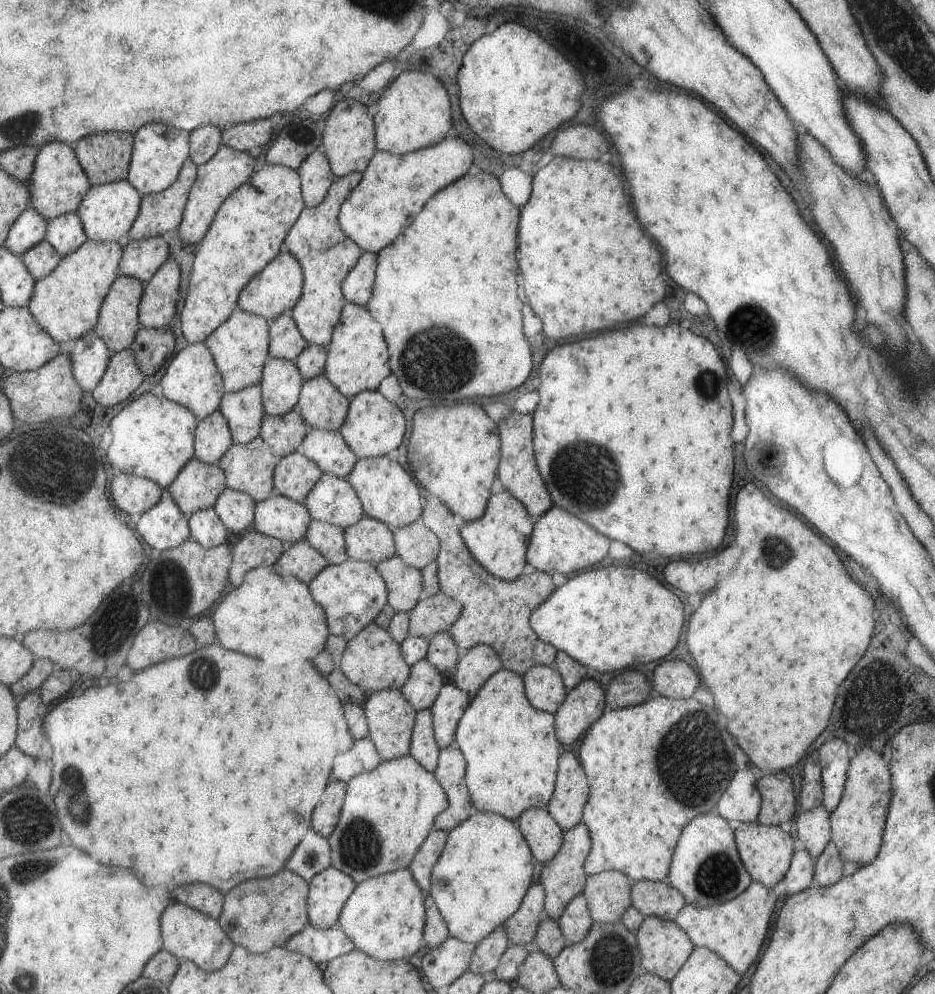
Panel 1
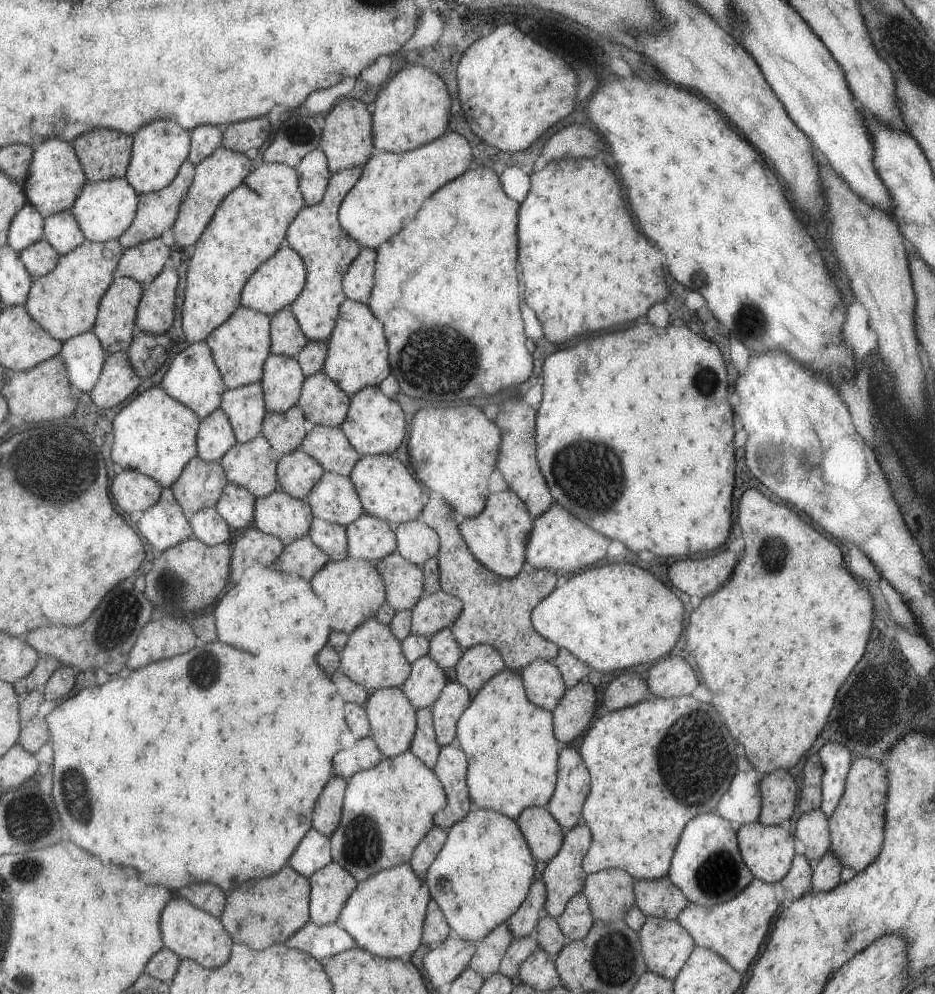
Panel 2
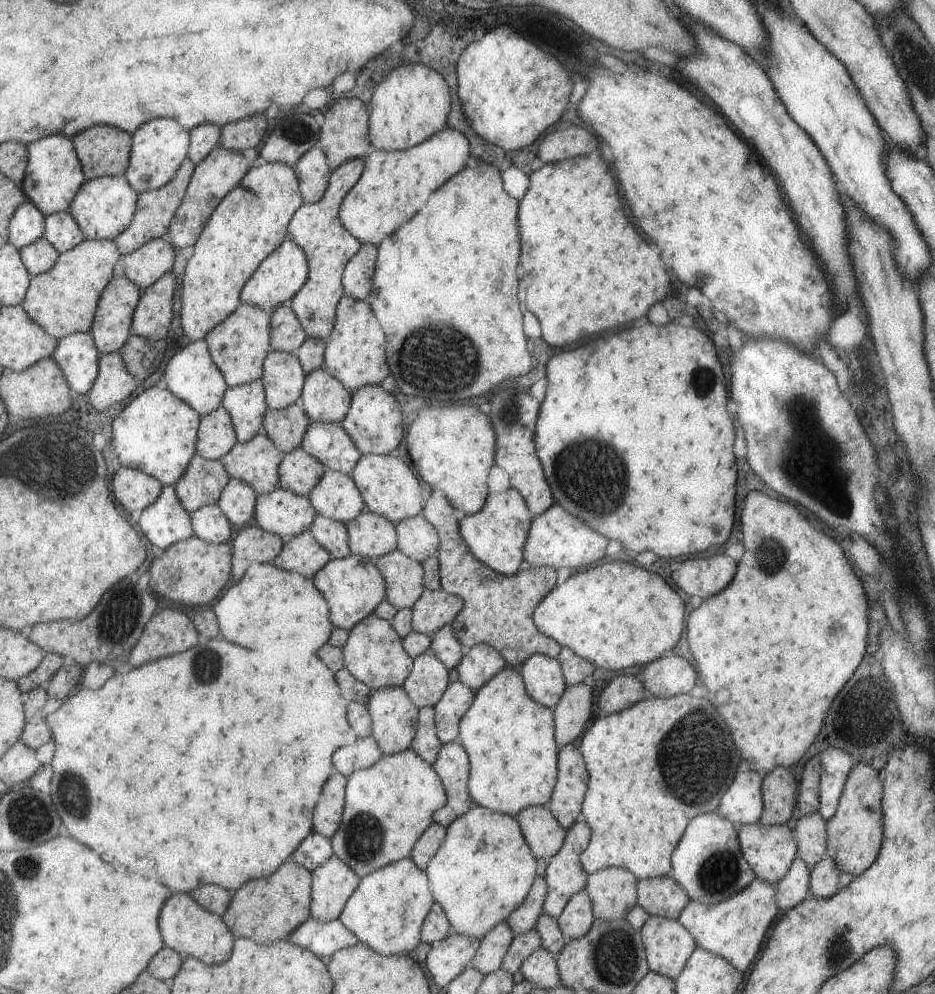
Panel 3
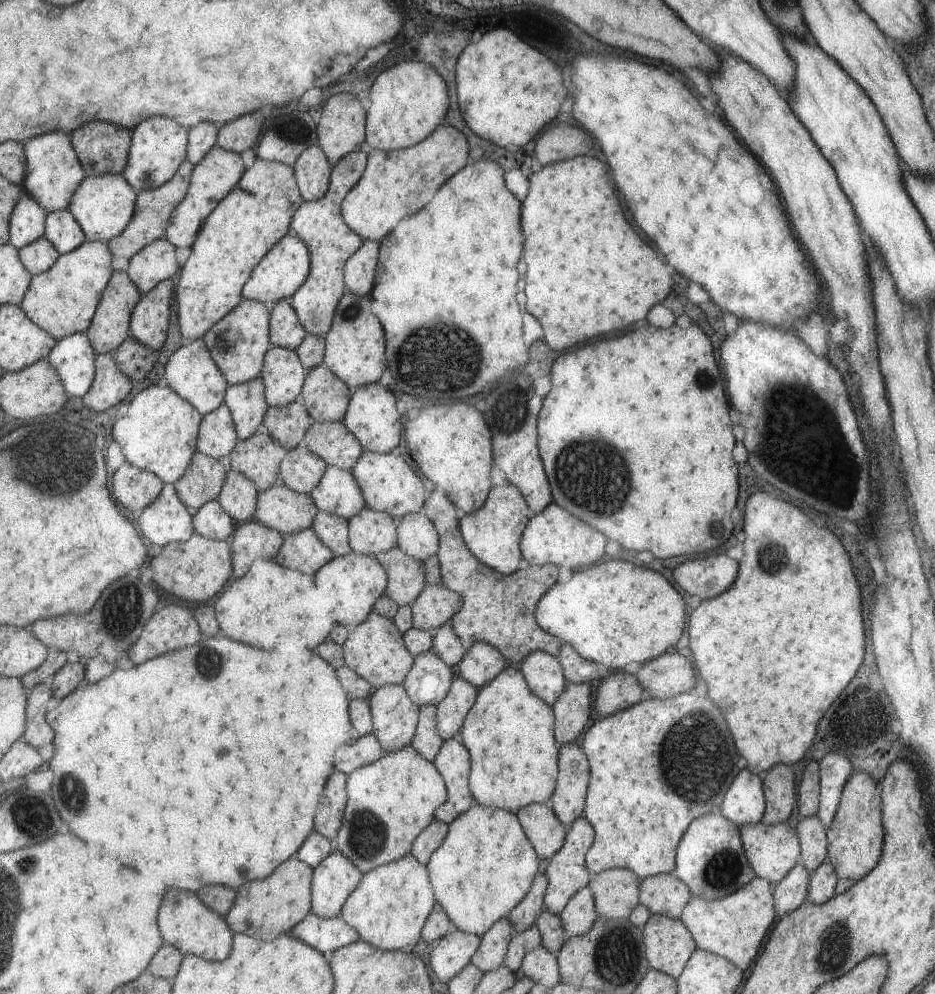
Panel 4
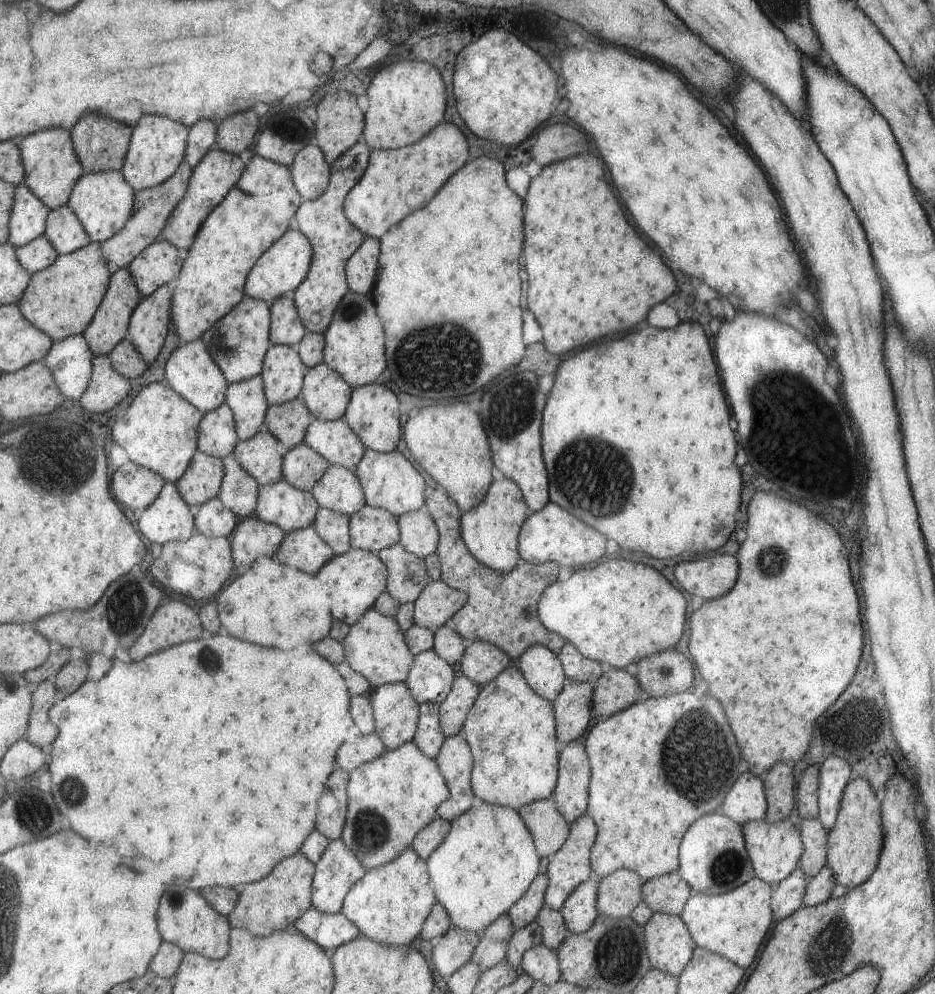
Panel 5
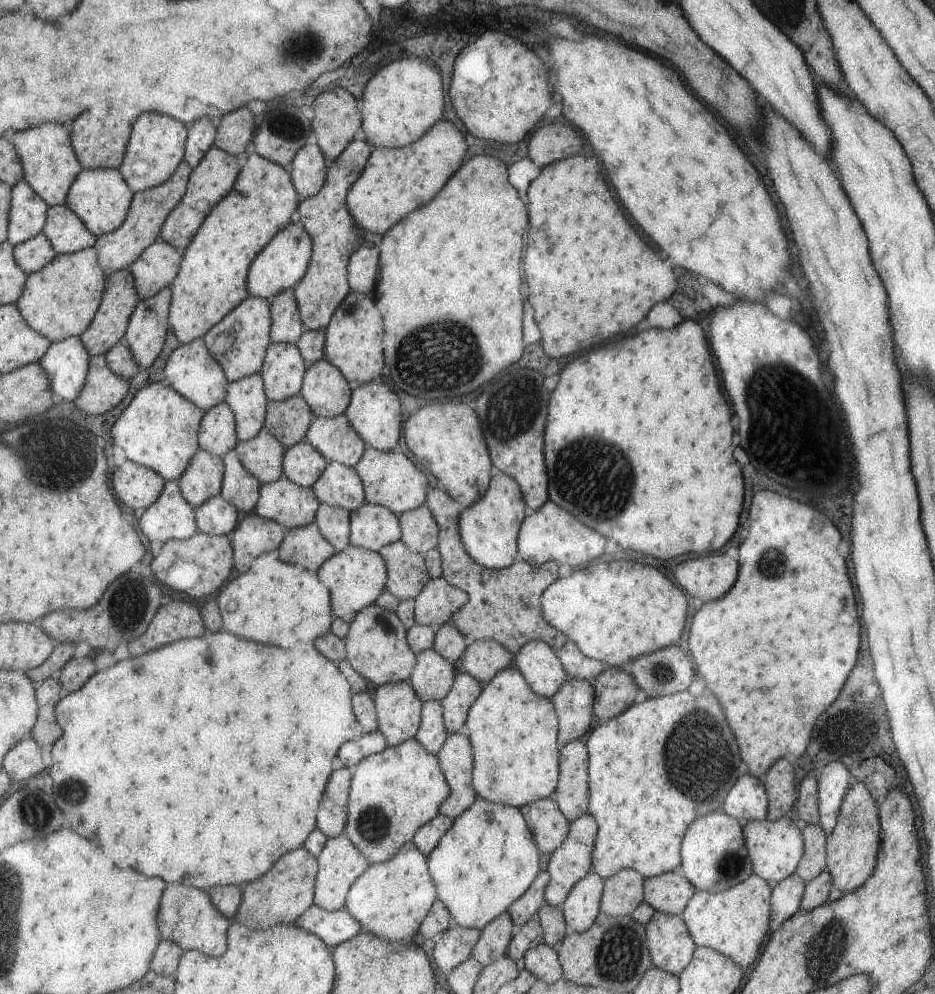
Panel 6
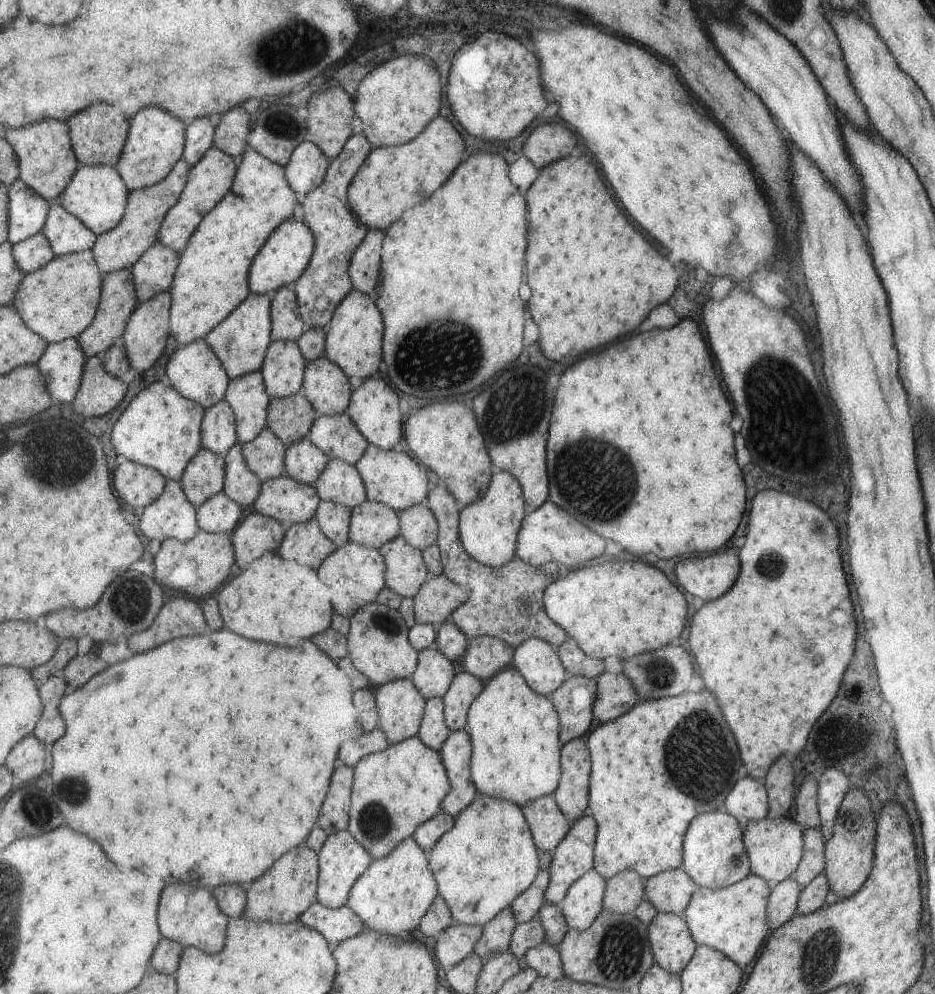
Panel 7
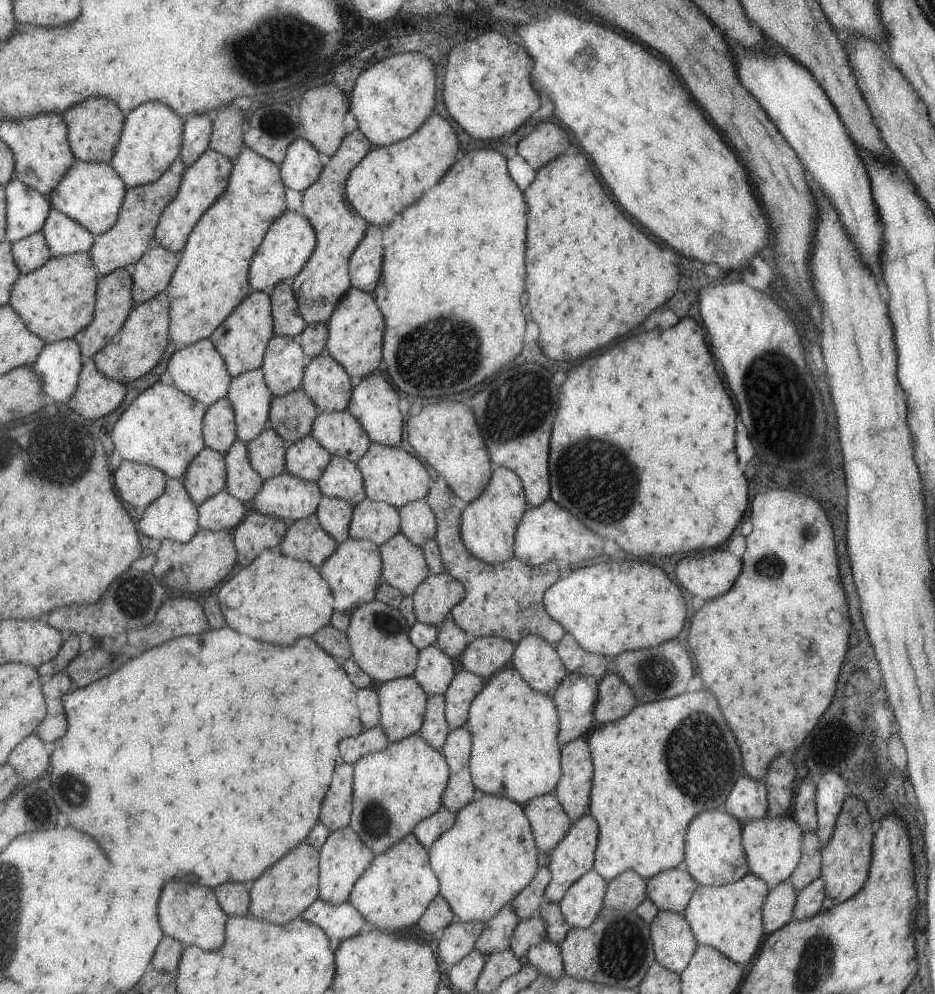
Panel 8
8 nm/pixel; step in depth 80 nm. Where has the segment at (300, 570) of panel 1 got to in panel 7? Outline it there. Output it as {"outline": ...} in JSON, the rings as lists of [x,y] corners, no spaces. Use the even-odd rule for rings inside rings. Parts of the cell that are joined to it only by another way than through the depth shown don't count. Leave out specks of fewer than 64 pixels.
{"outline":[[[312,517],[307,522],[286,527],[282,545],[275,552],[284,560],[295,560],[317,571],[321,562],[335,550],[333,542],[321,533],[317,520]]]}

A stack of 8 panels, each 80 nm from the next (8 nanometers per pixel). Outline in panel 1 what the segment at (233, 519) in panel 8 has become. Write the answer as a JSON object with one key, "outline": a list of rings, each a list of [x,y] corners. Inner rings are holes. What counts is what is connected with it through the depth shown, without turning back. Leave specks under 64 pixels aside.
{"outline":[[[213,507],[193,511],[188,518],[188,527],[191,540],[197,541],[203,548],[227,542],[229,531],[221,524]]]}

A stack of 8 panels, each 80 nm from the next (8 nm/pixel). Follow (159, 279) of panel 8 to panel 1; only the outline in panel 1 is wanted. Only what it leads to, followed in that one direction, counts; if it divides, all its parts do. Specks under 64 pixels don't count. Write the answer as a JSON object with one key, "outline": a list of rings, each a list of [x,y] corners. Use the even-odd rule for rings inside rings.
{"outline":[[[161,235],[148,239],[129,239],[122,246],[119,274],[146,282],[168,256],[169,249]]]}

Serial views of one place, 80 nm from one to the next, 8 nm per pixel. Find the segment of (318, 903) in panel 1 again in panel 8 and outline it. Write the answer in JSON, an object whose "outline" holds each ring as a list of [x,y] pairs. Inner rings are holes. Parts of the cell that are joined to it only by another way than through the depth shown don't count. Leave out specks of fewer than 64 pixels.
{"outline":[[[349,825],[330,832],[318,850],[318,899],[330,905],[347,903],[352,886],[373,857],[372,850],[361,842]]]}

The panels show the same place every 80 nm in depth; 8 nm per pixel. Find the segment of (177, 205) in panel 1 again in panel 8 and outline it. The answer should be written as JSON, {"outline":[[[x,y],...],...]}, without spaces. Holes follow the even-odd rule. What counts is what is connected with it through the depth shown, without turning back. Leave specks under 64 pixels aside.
{"outline":[[[178,156],[157,180],[127,188],[114,225],[104,233],[94,235],[93,244],[88,250],[93,268],[99,277],[109,274],[112,270],[130,268],[153,245],[154,230],[159,217],[165,206],[175,198],[185,167],[181,157]]]}

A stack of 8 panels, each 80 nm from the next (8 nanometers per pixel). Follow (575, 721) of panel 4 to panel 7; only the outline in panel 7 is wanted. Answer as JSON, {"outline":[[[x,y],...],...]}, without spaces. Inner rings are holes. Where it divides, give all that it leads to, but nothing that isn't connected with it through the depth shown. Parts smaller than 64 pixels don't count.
{"outline":[[[571,675],[549,696],[560,723],[560,745],[581,738],[589,730],[596,694],[595,679]]]}

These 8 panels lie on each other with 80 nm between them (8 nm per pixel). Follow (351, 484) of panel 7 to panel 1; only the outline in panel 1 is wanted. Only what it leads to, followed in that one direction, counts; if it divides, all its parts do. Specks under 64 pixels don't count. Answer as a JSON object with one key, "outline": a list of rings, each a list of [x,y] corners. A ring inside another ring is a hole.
{"outline":[[[321,473],[305,497],[303,506],[312,520],[323,521],[344,529],[363,515],[360,500],[343,477]]]}

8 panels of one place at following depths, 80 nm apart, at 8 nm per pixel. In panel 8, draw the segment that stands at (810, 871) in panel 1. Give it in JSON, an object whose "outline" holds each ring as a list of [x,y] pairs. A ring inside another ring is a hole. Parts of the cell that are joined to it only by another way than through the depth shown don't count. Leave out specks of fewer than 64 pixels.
{"outline":[[[789,881],[770,887],[762,906],[762,929],[772,933],[792,919],[796,890]]]}

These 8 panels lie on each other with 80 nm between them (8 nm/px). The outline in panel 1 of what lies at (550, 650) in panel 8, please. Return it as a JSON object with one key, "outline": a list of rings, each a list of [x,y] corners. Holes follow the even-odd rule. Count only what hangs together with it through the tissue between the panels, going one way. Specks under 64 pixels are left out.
{"outline":[[[535,665],[522,674],[524,693],[538,711],[554,715],[567,696],[561,675],[550,665]]]}

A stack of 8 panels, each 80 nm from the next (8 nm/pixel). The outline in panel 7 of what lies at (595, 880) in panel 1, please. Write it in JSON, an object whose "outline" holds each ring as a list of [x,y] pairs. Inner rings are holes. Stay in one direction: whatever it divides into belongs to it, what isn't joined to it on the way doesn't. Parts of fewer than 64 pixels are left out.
{"outline":[[[624,869],[606,881],[602,906],[616,914],[632,914],[644,900],[643,879],[633,870]]]}

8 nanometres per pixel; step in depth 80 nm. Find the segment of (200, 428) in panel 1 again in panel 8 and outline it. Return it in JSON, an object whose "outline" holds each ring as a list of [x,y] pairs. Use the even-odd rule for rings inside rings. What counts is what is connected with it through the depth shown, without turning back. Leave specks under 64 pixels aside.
{"outline":[[[227,397],[206,407],[202,418],[202,441],[205,447],[224,453],[236,439],[234,412]]]}

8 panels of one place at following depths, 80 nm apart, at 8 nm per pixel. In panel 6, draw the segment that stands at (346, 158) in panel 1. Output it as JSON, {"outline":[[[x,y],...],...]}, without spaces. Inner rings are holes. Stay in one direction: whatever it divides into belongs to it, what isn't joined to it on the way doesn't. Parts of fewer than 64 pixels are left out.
{"outline":[[[333,88],[320,93],[312,100],[314,118],[310,125],[316,138],[315,144],[321,149],[328,164],[345,150],[346,144],[354,140],[353,134],[362,126],[362,118],[355,102],[356,99],[343,88]]]}

